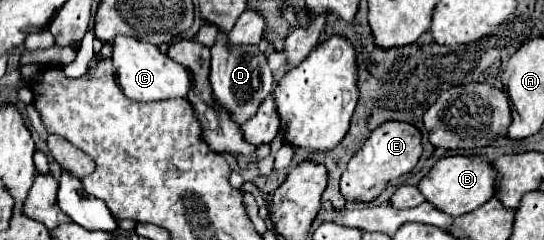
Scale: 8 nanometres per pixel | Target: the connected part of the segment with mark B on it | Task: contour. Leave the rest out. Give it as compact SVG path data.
M445 157L439 159L433 169L419 181L419 191L435 209L459 217L469 211L475 211L495 195L495 177L493 167L481 157Z

